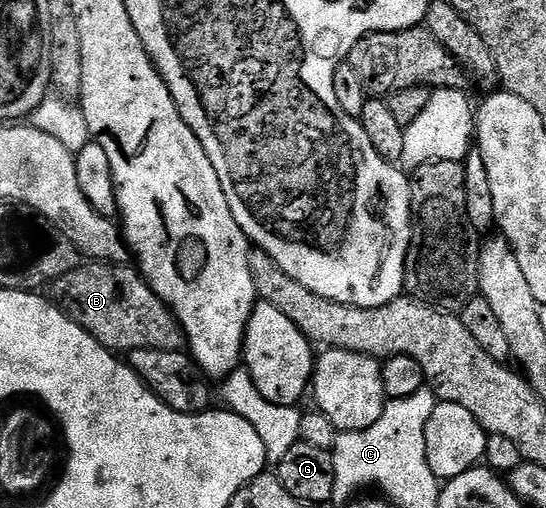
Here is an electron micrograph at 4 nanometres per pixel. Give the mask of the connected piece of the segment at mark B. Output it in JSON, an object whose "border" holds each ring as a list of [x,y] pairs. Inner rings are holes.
{"border":[[[104,261],[82,263],[75,271],[53,282],[51,292],[57,308],[62,309],[75,323],[79,323],[79,327],[86,329],[110,353],[128,355],[140,349],[178,351],[186,344],[185,332],[181,330],[175,314],[169,310],[169,306],[165,304],[162,297],[155,295],[153,288],[145,282],[145,278],[132,264]]]}

